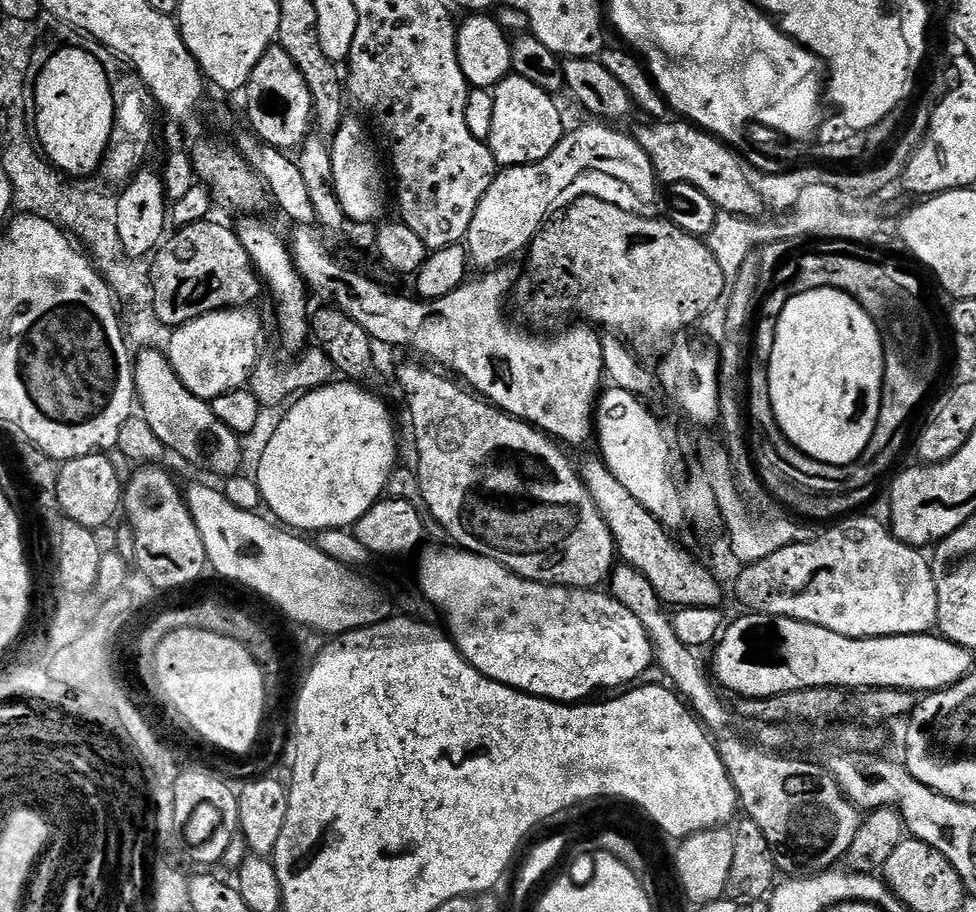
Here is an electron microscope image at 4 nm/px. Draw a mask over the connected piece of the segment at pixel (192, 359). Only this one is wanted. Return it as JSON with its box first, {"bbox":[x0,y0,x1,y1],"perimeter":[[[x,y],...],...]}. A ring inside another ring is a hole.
{"bbox":[166,306,261,402],"perimeter":[[[241,306],[194,318],[179,325],[168,340],[166,355],[187,390],[198,398],[210,402],[216,396],[235,388],[245,387],[256,369],[260,352],[261,317],[251,312],[251,307]]]}

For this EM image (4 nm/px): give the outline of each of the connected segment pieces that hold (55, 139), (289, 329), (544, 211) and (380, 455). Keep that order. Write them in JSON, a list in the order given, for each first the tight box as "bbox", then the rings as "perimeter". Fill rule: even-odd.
[{"bbox":[34,48,114,178],"perimeter":[[[63,48],[60,52],[53,54],[50,62],[43,64],[39,71],[40,77],[36,80],[36,92],[34,88],[35,139],[53,168],[69,177],[87,178],[104,161],[114,126],[114,98],[110,94],[110,82],[106,78],[106,70],[98,66],[98,58],[86,54],[81,48]]]},{"bbox":[234,214,310,354],"perimeter":[[[248,214],[234,224],[234,231],[237,238],[242,242],[242,246],[248,252],[248,257],[259,275],[263,277],[272,287],[272,300],[276,303],[276,314],[274,321],[278,329],[278,340],[284,348],[291,354],[301,351],[310,340],[310,307],[308,300],[304,297],[306,285],[304,279],[298,274],[296,264],[292,260],[292,253],[289,245],[267,224],[255,215]],[[268,279],[268,280],[267,280]]]},{"bbox":[466,122,662,270],"perimeter":[[[604,122],[588,123],[592,124],[584,124],[565,134],[558,146],[554,146],[554,150],[542,158],[542,162],[497,171],[490,190],[486,190],[482,202],[478,202],[478,210],[474,210],[474,222],[470,222],[466,237],[468,254],[475,267],[477,264],[480,270],[491,270],[503,265],[503,260],[518,255],[523,248],[525,251],[548,219],[550,206],[578,174],[587,171],[610,174],[626,182],[644,206],[655,202],[656,191],[662,188],[662,181],[656,175],[652,160],[635,137],[627,136],[616,129],[619,127]]]},{"bbox":[254,382,396,534],"perimeter":[[[331,382],[306,391],[296,405],[280,420],[272,432],[260,465],[254,471],[256,485],[269,508],[278,519],[292,528],[315,534],[325,528],[351,529],[385,495],[388,475],[396,464],[396,428],[388,408],[372,392],[359,388],[356,382]]]}]

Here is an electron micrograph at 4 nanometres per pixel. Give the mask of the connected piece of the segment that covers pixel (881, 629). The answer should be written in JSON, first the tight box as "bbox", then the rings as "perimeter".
{"bbox":[736,516,938,638],"perimeter":[[[856,516],[841,519],[833,523],[829,532],[824,532],[808,542],[786,546],[777,553],[770,554],[768,558],[739,569],[740,577],[736,580],[736,596],[745,604],[747,611],[762,616],[785,616],[794,618],[798,622],[806,622],[814,626],[822,626],[826,630],[834,630],[834,634],[842,634],[846,638],[874,638],[875,636],[922,636],[931,633],[936,628],[938,618],[938,590],[934,586],[932,566],[929,557],[921,549],[913,548],[911,544],[903,544],[894,535],[891,527],[872,516]]]}

